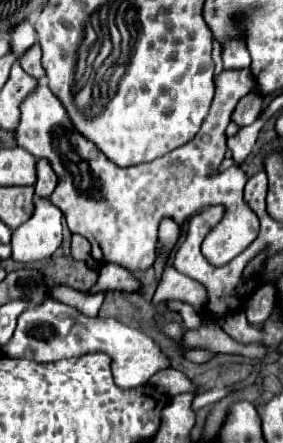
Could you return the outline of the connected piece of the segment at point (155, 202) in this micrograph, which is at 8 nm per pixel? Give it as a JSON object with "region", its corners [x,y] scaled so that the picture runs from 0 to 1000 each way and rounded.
{"region":[[[788,158],[760,172],[746,248],[675,321],[555,361],[428,379],[371,357],[322,316],[272,298],[216,239],[216,226],[173,203],[166,185],[138,185],[131,203],[74,235],[60,325],[102,339],[124,357],[166,357],[180,366],[208,402],[180,456],[230,483],[251,524],[286,528],[322,546],[322,578],[343,582],[343,591],[442,600],[456,614],[527,609],[548,587],[555,515],[576,492],[654,501],[724,465],[795,460],[784,499],[809,508],[774,503],[717,542],[721,555],[710,553],[714,573],[753,600],[788,600],[852,573],[908,537],[915,519],[915,492],[859,456],[859,424],[873,411],[866,388],[852,379],[774,388],[802,343],[795,289],[816,275],[837,230],[887,208],[894,190],[880,158]]]}

